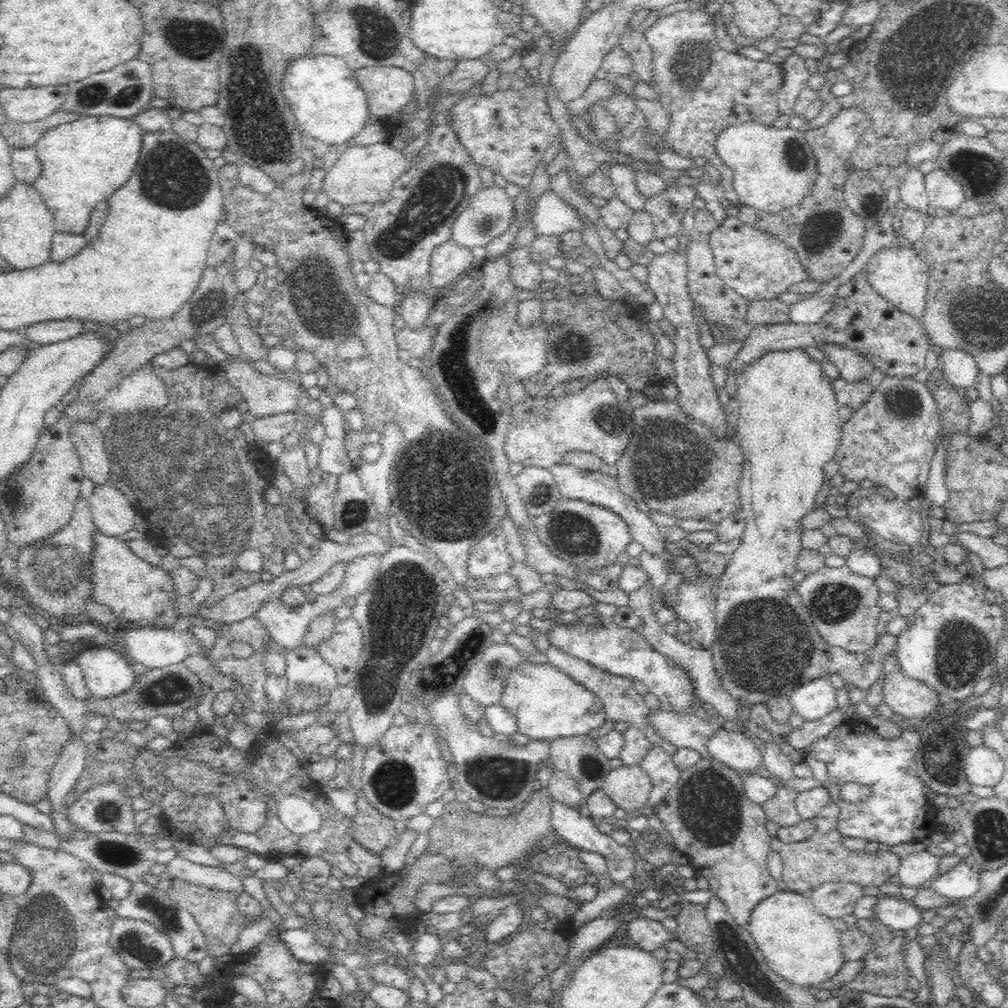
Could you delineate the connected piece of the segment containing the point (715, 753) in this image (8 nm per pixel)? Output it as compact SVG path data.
M719 729L707 741L707 755L715 764L725 765L735 771L757 772L763 759L748 734Z

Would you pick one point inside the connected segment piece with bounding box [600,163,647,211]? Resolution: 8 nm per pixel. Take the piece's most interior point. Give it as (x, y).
(623, 177)

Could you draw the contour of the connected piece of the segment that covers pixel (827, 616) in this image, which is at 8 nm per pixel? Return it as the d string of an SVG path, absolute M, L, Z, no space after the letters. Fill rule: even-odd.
M825 564L816 572L806 575L801 583L799 583L797 591L801 596L802 603L805 604L809 612L815 629L831 647L843 648L851 653L865 653L874 646L877 641L875 630L880 614L877 605L879 600L879 588L876 586L874 579L852 572L846 565L835 568L828 567L828 565Z

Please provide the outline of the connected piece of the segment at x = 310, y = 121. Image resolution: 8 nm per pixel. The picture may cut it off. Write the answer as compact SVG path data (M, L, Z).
M302 56L282 76L282 93L302 133L302 145L312 150L319 143L337 147L354 138L367 123L370 113L364 90L338 56Z

